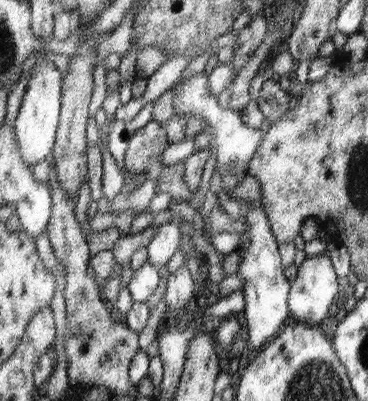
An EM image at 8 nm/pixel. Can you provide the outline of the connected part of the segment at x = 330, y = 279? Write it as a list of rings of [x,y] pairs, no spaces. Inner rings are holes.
[[[327,255],[307,257],[298,267],[295,280],[290,282],[288,296],[289,317],[292,322],[319,324],[327,316],[329,306],[335,302],[335,296],[339,292],[337,274],[331,266],[331,261]]]

